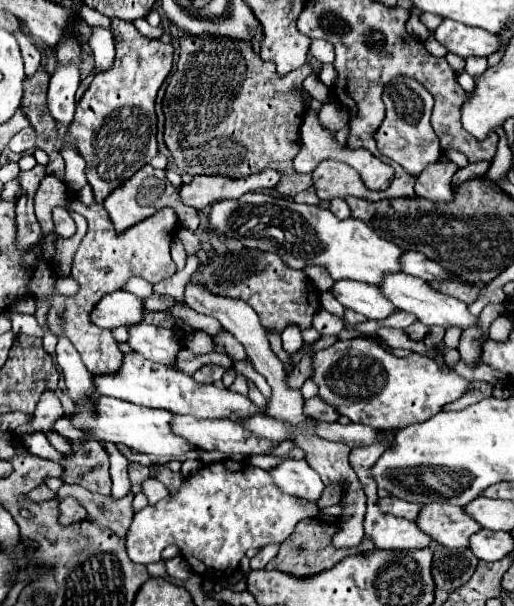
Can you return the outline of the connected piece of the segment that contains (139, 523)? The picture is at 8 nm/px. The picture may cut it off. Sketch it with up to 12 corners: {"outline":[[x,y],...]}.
{"outline":[[232,459],[134,515],[126,549],[168,545],[226,577],[319,513]]}

